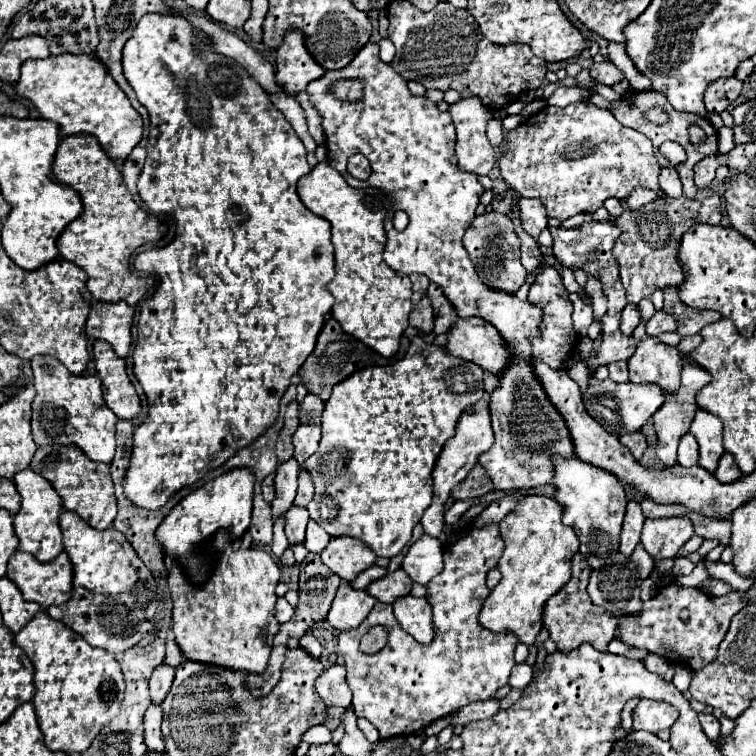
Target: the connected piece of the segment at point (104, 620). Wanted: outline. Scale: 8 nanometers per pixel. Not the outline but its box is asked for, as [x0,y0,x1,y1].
[46,510,160,656]

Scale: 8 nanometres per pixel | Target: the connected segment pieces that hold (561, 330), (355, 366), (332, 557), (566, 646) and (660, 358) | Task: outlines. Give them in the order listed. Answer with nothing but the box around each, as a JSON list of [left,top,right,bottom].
[[528,266,578,368],[300,318,404,402],[320,536,376,582],[544,554,618,652],[628,336,682,394]]

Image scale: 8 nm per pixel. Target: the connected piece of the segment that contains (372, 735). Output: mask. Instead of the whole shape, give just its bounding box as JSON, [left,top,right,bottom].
[358,718,380,742]

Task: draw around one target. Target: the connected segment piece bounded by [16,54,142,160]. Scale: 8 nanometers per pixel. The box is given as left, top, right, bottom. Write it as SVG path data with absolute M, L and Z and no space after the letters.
M60 54L44 60L26 60L22 64L16 92L28 98L42 118L58 124L60 132L92 134L112 160L126 160L142 140L142 118L132 108L128 96L106 72L106 66L94 56Z

